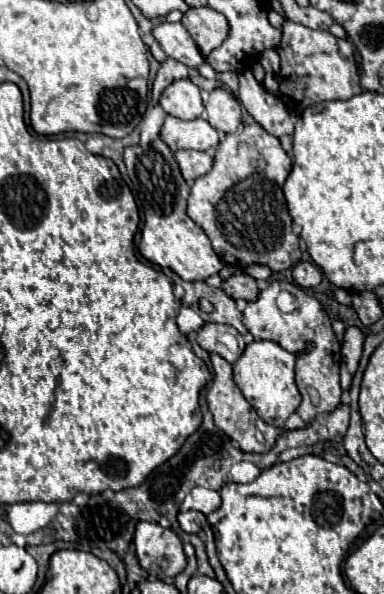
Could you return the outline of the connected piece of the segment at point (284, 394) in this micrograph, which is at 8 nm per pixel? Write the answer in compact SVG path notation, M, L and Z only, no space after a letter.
M252 341L246 345L242 357L232 365L234 381L240 387L246 401L256 409L258 417L274 427L284 427L286 419L300 405L300 391L294 383L294 355L284 351L272 341Z

